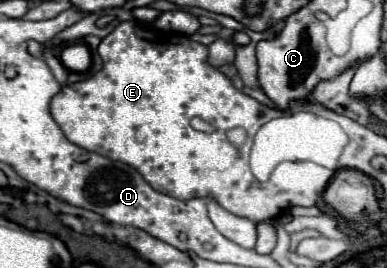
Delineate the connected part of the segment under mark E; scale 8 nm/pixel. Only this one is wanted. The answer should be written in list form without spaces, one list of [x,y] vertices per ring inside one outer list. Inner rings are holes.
[[[123,21],[99,45],[103,69],[91,75],[87,81],[63,87],[51,101],[51,115],[71,143],[87,151],[105,155],[113,161],[131,165],[143,175],[143,179],[149,185],[153,185],[153,189],[169,197],[175,199],[213,197],[219,205],[225,205],[225,209],[229,209],[231,213],[241,213],[241,217],[249,217],[251,221],[275,219],[293,205],[303,205],[303,207],[315,205],[335,171],[329,171],[315,163],[285,163],[275,169],[275,173],[267,183],[259,185],[259,181],[249,171],[251,141],[253,135],[259,131],[259,127],[263,129],[267,121],[281,117],[281,111],[269,109],[259,101],[255,101],[253,97],[235,89],[229,77],[225,77],[209,61],[167,61],[167,55],[199,55],[199,53],[207,53],[207,47],[187,39],[185,35],[155,31],[151,27],[139,25],[137,21]],[[193,117],[205,119],[207,123],[215,125],[217,131],[197,133],[189,125]],[[233,127],[241,127],[247,131],[247,141],[243,143],[243,147],[235,147],[227,139],[225,133]]]

